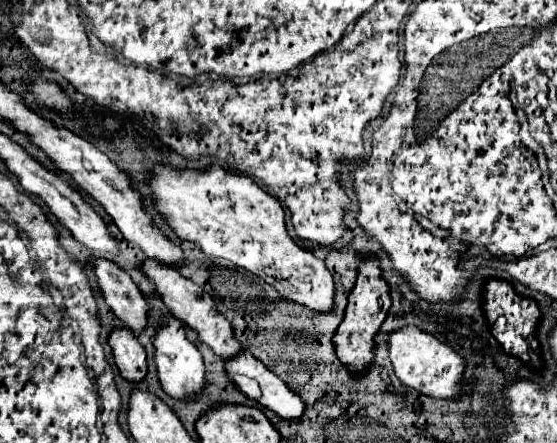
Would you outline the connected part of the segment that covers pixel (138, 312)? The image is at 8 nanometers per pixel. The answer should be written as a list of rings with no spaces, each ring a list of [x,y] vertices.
[[[93,257],[89,265],[93,267],[105,303],[129,329],[139,333],[143,329],[143,319],[147,323],[147,309],[149,309],[139,287],[121,267],[117,267],[109,259]]]

